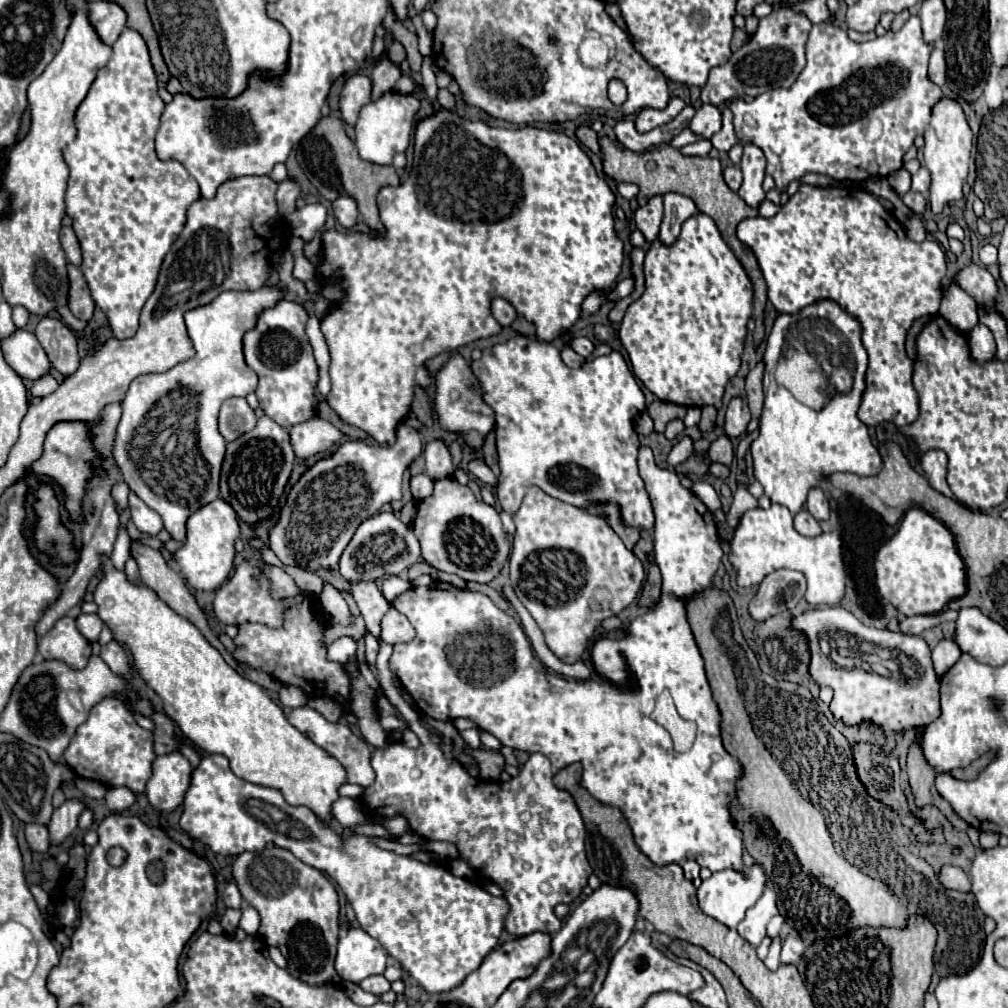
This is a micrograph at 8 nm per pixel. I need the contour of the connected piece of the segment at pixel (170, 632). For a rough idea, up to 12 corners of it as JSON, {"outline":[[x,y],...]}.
{"outline":[[106,557],[100,619],[166,715],[330,821],[342,763]]}

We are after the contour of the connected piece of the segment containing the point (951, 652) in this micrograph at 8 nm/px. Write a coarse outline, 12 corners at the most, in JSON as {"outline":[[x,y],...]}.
{"outline":[[942,639],[932,651],[936,675],[942,677],[960,659],[962,651]]}

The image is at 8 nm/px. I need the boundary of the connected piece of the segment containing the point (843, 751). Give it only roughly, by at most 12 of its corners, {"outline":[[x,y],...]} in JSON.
{"outline":[[732,599],[686,605],[742,765],[732,821],[808,941],[938,929],[984,947],[860,783],[812,695],[764,675]]}

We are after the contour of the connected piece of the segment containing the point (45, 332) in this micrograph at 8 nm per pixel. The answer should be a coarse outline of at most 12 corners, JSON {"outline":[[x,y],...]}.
{"outline":[[42,317],[36,337],[52,365],[72,375],[80,365],[74,331]]}

